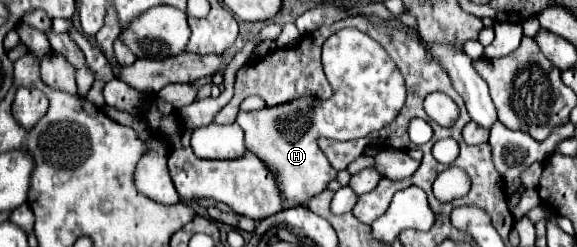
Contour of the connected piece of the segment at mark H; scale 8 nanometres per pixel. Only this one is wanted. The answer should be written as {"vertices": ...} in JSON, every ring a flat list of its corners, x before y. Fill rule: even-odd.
{"vertices":[[374,42,374,56,362,56,358,60,358,76,354,76,354,84,350,84,348,92,350,94,346,96,334,96,328,100,316,96,290,100,286,104,294,106,286,108,284,114,280,114,280,106,266,106,262,110,240,112,236,118,246,134,246,148,274,172,280,192,286,198,294,198,300,206,306,206,308,198,320,194,326,184,336,178,336,170,320,150,318,140,352,140,380,130,396,118,406,100,402,74,378,42]]}

